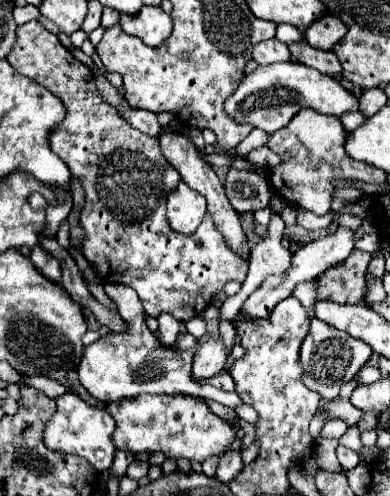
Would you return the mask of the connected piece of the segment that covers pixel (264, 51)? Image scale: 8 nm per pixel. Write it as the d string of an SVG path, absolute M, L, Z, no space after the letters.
M264 40L260 44L254 46L252 58L258 64L274 64L274 62L288 62L290 60L290 52L288 46L280 40Z

